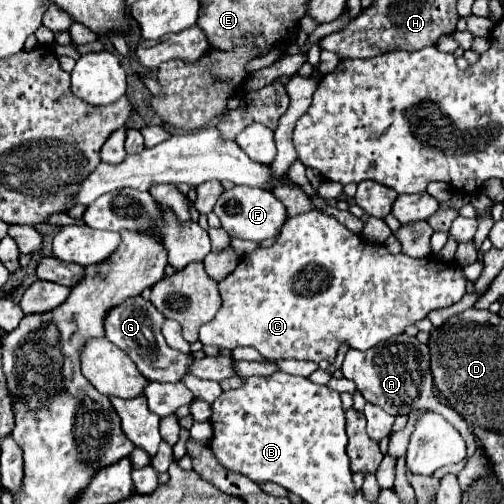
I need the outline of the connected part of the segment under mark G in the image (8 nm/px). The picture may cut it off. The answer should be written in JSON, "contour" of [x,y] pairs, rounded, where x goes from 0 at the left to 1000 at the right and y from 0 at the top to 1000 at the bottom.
{"contour":[[[282,587],[258,591],[258,599],[242,599],[242,607],[226,607],[226,615],[210,623],[210,639],[206,639],[210,671],[222,683],[230,683],[238,694],[246,694],[294,754],[353,758],[373,738],[381,706],[341,694],[325,679],[321,635],[329,635],[325,623],[317,623],[317,615],[306,615],[306,603],[298,595],[286,595]]]}

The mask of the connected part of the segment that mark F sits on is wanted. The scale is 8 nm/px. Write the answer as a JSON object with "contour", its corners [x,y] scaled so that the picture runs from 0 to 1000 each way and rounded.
{"contour":[[[464,369],[460,377],[444,377],[444,385],[433,393],[425,409],[425,425],[437,433],[440,452],[460,468],[460,472],[480,472],[480,476],[532,476],[548,472],[571,437],[563,405],[532,377],[524,373],[500,373],[500,369]]]}

